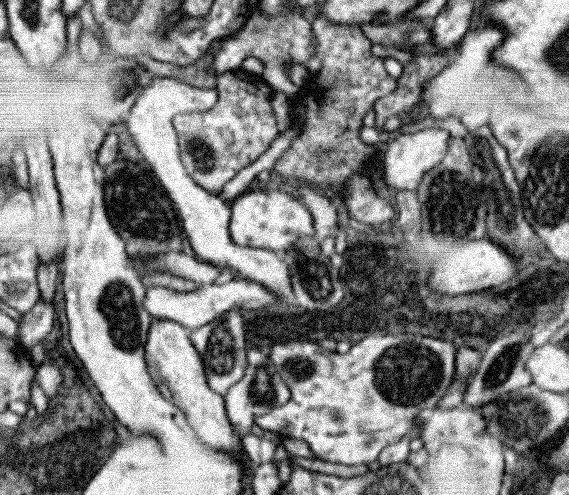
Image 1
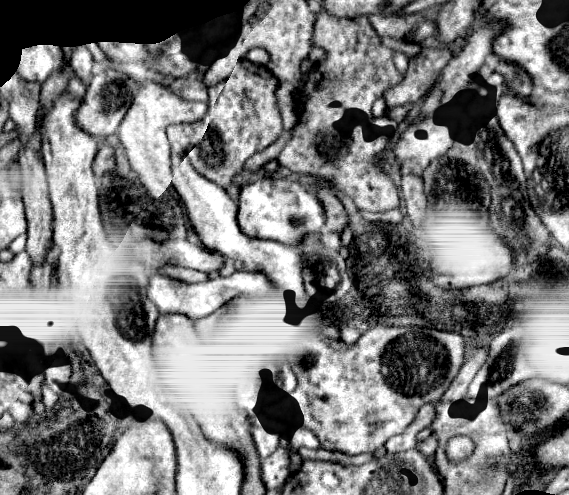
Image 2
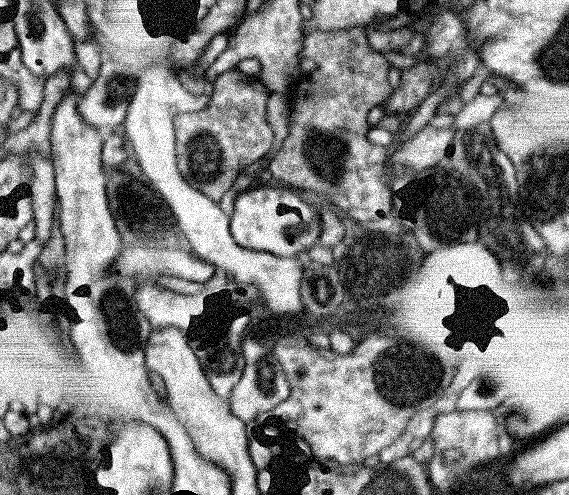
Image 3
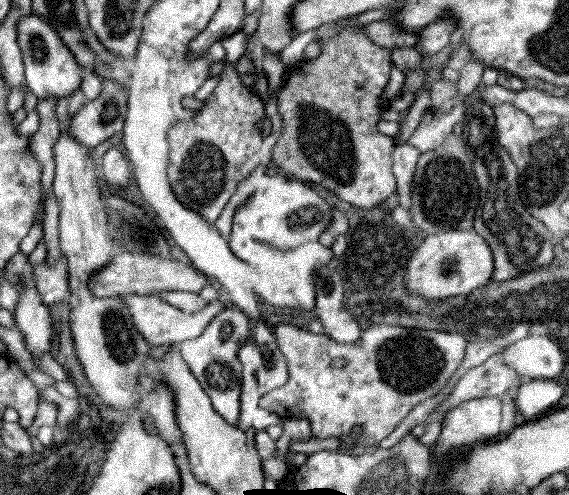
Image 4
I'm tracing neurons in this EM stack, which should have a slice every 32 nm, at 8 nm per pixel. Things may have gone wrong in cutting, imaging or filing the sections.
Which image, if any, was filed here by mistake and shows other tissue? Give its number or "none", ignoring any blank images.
none

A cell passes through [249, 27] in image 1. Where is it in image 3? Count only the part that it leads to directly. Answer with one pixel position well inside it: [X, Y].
[274, 36]

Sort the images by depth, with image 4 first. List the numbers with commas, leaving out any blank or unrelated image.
4, 3, 2, 1

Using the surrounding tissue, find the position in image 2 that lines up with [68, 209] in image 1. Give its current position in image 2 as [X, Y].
[61, 219]

